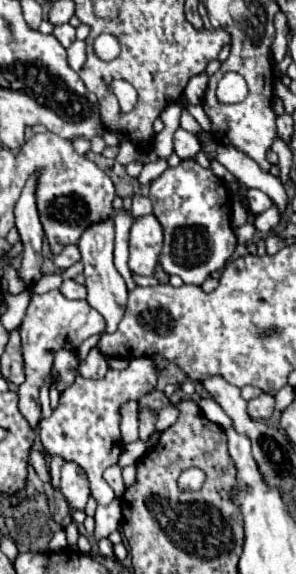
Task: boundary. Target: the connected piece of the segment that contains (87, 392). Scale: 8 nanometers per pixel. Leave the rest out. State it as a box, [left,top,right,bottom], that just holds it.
[40,358,156,504]

